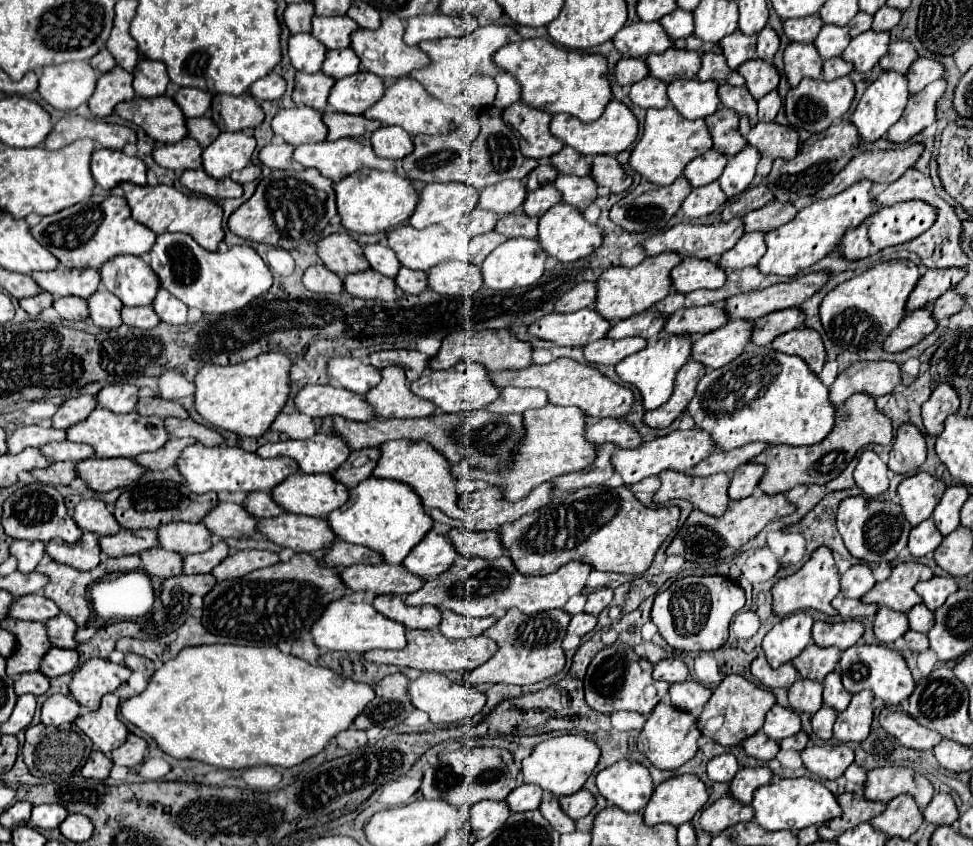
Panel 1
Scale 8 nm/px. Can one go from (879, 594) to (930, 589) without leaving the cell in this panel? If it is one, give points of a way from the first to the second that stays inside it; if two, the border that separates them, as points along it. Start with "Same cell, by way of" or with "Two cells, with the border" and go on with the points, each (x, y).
Two cells, with the border (922, 603), (922, 598), (915, 592), (914, 587), (919, 582), (930, 580), (934, 576)

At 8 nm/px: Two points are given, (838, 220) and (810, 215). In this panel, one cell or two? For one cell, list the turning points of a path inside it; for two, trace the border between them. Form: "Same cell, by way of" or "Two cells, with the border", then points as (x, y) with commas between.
Same cell, by way of (821, 225)

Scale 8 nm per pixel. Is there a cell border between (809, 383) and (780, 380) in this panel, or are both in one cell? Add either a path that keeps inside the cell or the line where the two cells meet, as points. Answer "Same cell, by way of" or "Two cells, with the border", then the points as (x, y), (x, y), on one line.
Same cell, by way of (806, 380)

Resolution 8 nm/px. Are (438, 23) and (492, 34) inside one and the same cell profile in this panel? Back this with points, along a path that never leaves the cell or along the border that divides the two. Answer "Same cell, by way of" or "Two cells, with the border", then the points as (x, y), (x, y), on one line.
Two cells, with the border (469, 34), (471, 34), (471, 32), (474, 32), (482, 23)

